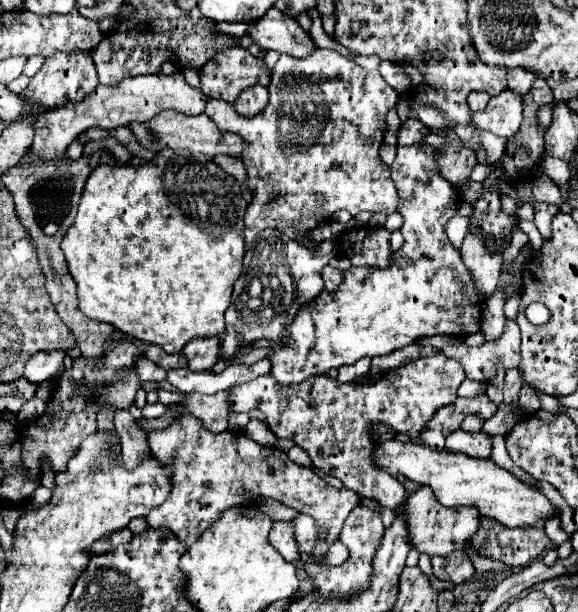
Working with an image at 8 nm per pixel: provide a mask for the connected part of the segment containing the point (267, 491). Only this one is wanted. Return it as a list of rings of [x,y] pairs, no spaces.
[[[180,416],[164,430],[152,430],[148,444],[154,458],[172,468],[172,490],[166,502],[146,516],[148,528],[166,528],[190,548],[228,508],[252,506],[260,498],[272,498],[286,506],[296,508],[302,514],[312,516],[318,522],[320,540],[312,558],[320,560],[322,554],[338,540],[344,520],[360,504],[356,492],[348,488],[332,488],[310,468],[294,464],[286,452],[278,448],[260,446],[248,436],[232,430],[214,434],[202,426],[194,416]]]

